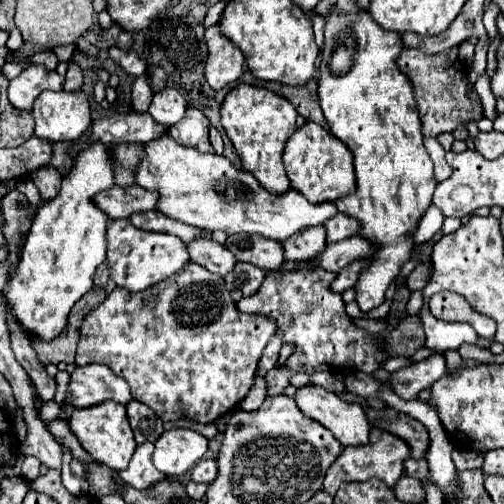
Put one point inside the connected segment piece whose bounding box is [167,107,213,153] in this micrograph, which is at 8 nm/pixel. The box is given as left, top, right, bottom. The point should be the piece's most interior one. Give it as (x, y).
(193, 130)

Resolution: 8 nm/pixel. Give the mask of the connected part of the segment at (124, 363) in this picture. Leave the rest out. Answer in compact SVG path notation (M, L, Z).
M179 271L179 275L171 275L171 279L163 279L163 283L155 283L139 293L115 287L99 307L83 317L75 363L107 365L129 383L131 395L151 407L163 421L187 417L199 423L213 423L245 399L263 349L277 331L271 317L253 315L253 319L247 319L241 315L223 279L209 271Z

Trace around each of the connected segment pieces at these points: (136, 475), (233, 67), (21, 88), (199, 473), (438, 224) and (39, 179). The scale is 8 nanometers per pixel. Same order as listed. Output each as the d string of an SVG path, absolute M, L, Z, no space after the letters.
M153 443L137 445L129 467L119 471L119 477L135 489L143 489L149 487L149 483L165 479L165 475L153 465L151 457L153 457Z
M219 23L211 25L205 31L205 39L209 45L209 57L205 65L207 83L213 89L223 89L227 83L237 81L243 75L245 57L233 41L223 37Z
M29 65L15 79L11 79L9 101L17 109L29 111L41 91L45 91L45 89L63 91L63 83L65 83L65 77L61 77L57 71L49 71L41 65Z
M203 459L191 471L191 479L197 483L211 483L215 477L217 477L217 459Z
M431 205L423 213L423 217L419 219L419 223L415 227L415 233L411 233L409 237L413 239L415 245L423 245L425 241L429 241L443 227L443 219L445 219L445 215L441 213L441 209L437 205Z
M45 165L45 167L39 167L33 175L31 175L35 187L39 189L43 201L47 199L53 199L61 187L61 173L51 167L51 165Z

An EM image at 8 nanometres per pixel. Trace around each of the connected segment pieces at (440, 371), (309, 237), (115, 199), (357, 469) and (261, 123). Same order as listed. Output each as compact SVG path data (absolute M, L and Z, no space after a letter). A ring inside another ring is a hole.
M431 355L425 361L413 363L407 369L399 369L391 375L389 383L401 399L417 399L419 391L429 389L435 381L445 375L447 361L443 355Z
M311 227L311 231L303 231L299 239L287 239L283 247L285 247L285 259L291 261L315 259L327 249L327 231L325 227Z
M115 185L111 189L101 191L95 197L95 203L109 215L109 219L121 219L121 217L127 219L133 213L157 209L159 193L143 189L139 185L131 185L131 187Z
M373 427L367 447L357 447L357 449L355 447L345 447L343 449L343 453L329 467L323 489L329 495L335 495L341 481L369 481L373 477L381 479L387 487L395 487L395 483L403 475L403 463L405 463L405 459L409 459L409 455L411 455L411 447L407 447L407 443L403 439L399 439L397 435L393 435L389 431Z
M237 85L227 93L221 105L221 125L227 131L233 147L237 149L243 161L243 169L251 171L263 187L275 193L287 191L289 187L289 177L285 173L281 157L287 139L297 129L295 119L297 111L285 97L255 85Z

